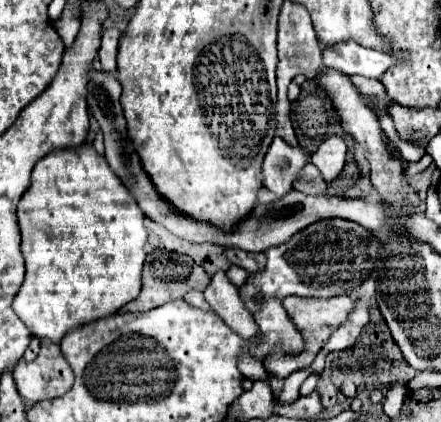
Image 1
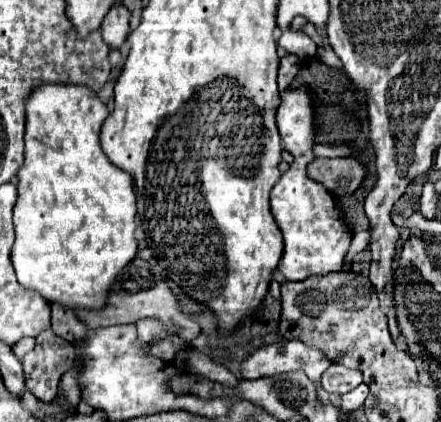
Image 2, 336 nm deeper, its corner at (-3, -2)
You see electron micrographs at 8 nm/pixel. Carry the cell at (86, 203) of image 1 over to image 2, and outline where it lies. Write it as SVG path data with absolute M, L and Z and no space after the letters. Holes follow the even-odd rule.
M40 85L40 89L34 89L26 103L26 151L24 151L24 165L18 171L18 201L14 205L14 227L16 227L16 243L12 247L12 263L18 277L18 283L26 289L32 289L40 293L48 303L60 303L70 309L92 309L98 311L106 305L108 291L120 271L136 257L138 241L134 237L136 231L136 195L132 187L132 177L118 169L102 151L100 145L100 129L108 117L108 107L98 99L96 93L90 93L90 89L82 89L78 85Z

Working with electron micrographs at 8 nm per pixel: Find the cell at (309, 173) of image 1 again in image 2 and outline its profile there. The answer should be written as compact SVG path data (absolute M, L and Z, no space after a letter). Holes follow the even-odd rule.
M312 159L306 167L306 173L310 179L322 183L332 195L342 197L342 195L352 195L360 181L364 179L364 167L352 159Z

